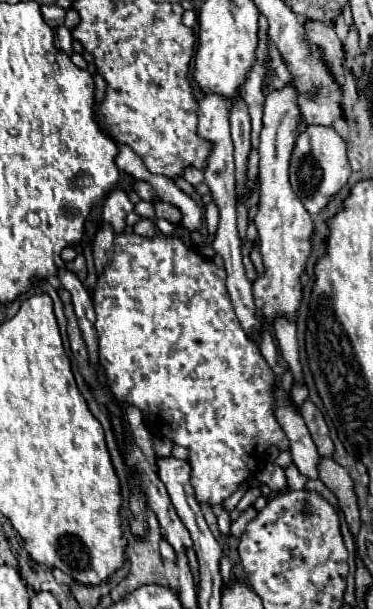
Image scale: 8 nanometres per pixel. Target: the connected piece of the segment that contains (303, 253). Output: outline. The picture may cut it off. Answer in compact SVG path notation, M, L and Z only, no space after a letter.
M286 82L282 88L270 90L264 102L264 126L260 132L260 200L258 200L258 212L254 218L254 224L258 228L260 236L260 252L264 260L264 276L254 280L254 300L258 304L258 318L268 318L268 324L272 324L274 316L288 314L294 316L300 298L300 274L306 268L306 258L310 254L310 236L312 236L312 218L298 200L298 196L292 192L288 182L288 160L290 152L294 148L294 140L298 136L298 90L294 84Z

